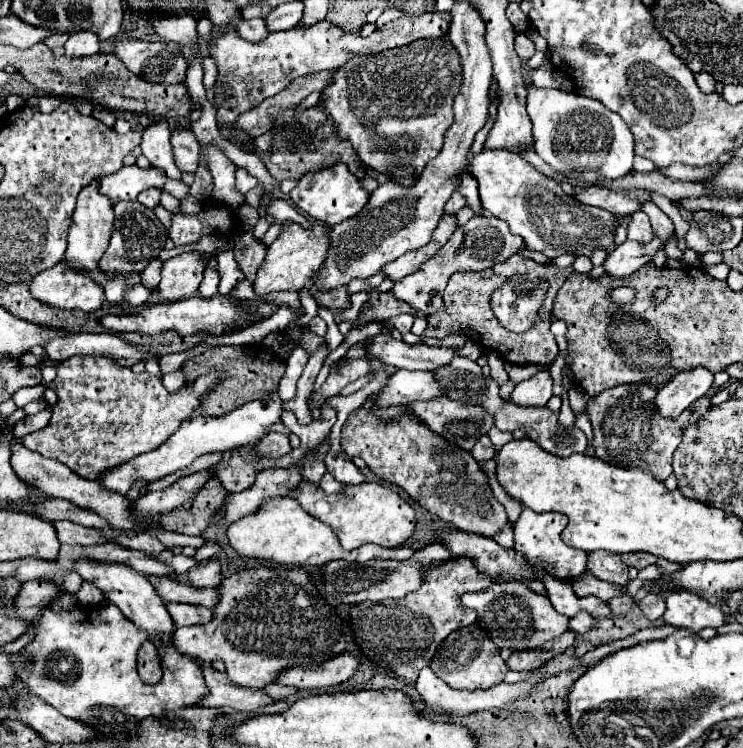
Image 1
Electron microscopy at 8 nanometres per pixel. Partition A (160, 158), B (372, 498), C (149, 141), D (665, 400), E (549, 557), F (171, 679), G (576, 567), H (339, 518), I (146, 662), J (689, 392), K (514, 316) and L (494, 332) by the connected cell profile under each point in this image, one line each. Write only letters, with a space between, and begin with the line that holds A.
A C
B H
D J
E G
F
I
K
L

